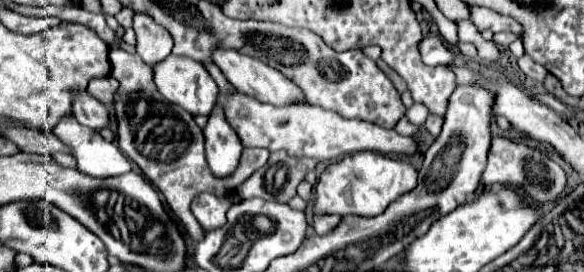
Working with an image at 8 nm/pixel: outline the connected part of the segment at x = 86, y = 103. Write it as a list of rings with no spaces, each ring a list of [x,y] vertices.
[[[72,90],[72,114],[82,126],[92,130],[108,126],[108,106],[96,100],[88,90]]]

